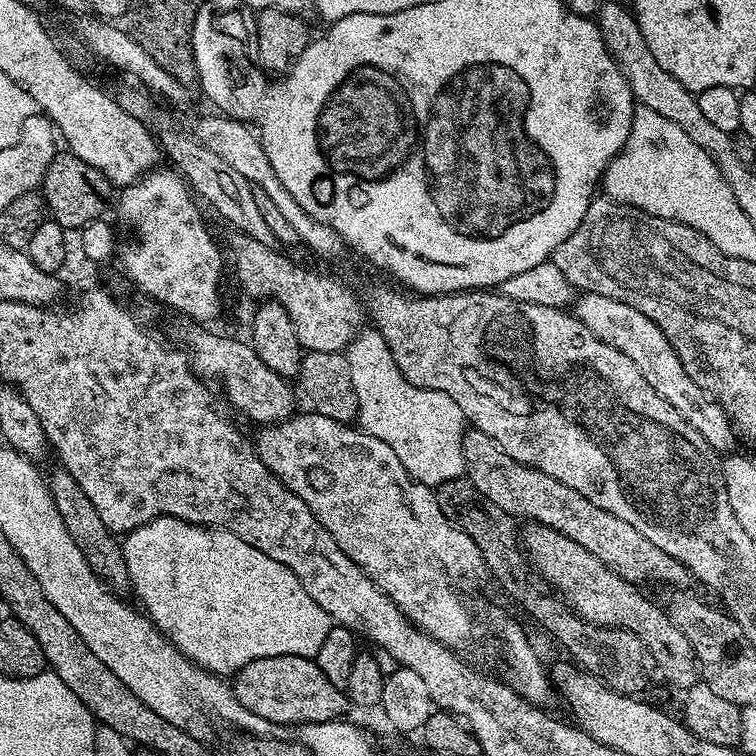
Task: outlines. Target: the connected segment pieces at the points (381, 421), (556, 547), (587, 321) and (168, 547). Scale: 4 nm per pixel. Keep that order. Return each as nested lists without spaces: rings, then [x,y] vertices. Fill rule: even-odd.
[[[365,327],[346,349],[350,378],[354,378],[354,390],[358,394],[358,424],[374,438],[386,442],[394,454],[398,454],[398,462],[402,462],[405,470],[412,475],[413,480],[420,484],[439,486],[448,480],[461,479],[464,466],[464,433],[466,421],[458,402],[441,392],[429,388],[419,388],[407,380],[400,367],[394,362],[394,354],[390,354],[390,346],[386,346],[386,338],[377,332],[375,327]],[[418,404],[444,404],[444,408],[414,408]]]
[[[535,522],[525,523],[519,533],[522,551],[532,565],[532,571],[540,573],[542,579],[562,597],[565,604],[586,622],[603,628],[622,628],[638,634],[646,650],[654,658],[655,671],[660,672],[679,690],[687,690],[697,683],[698,669],[694,646],[690,646],[686,634],[669,618],[667,611],[640,593],[637,585],[614,574],[602,558],[594,558],[590,550],[578,546],[574,538],[550,530]]]
[[[589,292],[575,301],[574,315],[602,342],[622,350],[622,354],[642,370],[642,378],[646,378],[646,382],[650,382],[650,386],[654,386],[654,390],[666,398],[666,402],[670,402],[670,406],[674,406],[674,410],[678,410],[678,414],[682,414],[682,418],[686,418],[686,422],[690,422],[690,426],[694,426],[694,430],[698,430],[717,453],[724,454],[732,448],[734,425],[724,413],[724,407],[706,395],[692,381],[690,374],[686,374],[674,346],[670,346],[666,334],[662,334],[660,327],[650,322],[646,314],[634,310],[634,306],[626,306],[626,302]]]
[[[157,516],[150,523],[138,526],[132,532],[127,533],[123,537],[122,547],[128,567],[131,591],[136,591],[136,596],[141,600],[139,603],[148,619],[175,644],[184,656],[188,656],[199,668],[205,668],[207,672],[214,672],[218,676],[228,678],[240,672],[242,666],[254,662],[258,658],[274,658],[275,656],[315,657],[317,650],[322,646],[322,641],[326,639],[326,634],[334,626],[333,621],[328,619],[326,610],[322,610],[322,606],[318,606],[318,602],[314,602],[314,598],[310,598],[310,594],[306,594],[302,582],[298,582],[298,578],[290,569],[282,566],[282,562],[274,562],[274,558],[262,554],[262,550],[250,546],[250,542],[238,538],[233,532],[228,532],[225,528],[205,528],[199,524],[187,524],[185,520],[179,520],[173,516]]]

